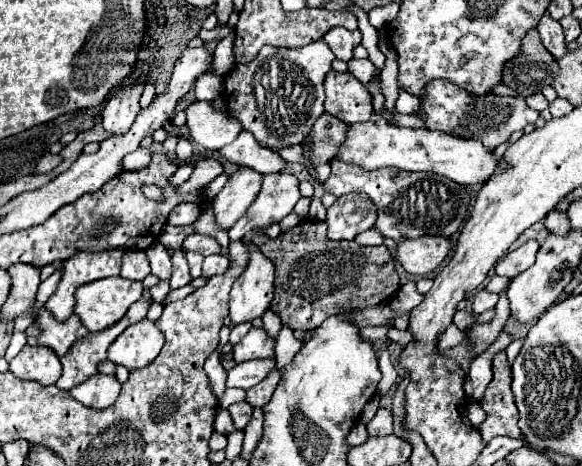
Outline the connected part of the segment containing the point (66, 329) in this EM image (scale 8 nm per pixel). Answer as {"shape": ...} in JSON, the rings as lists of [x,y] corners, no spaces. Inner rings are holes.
{"shape":[[[46,308],[40,310],[36,324],[42,330],[38,336],[38,342],[42,346],[52,348],[58,356],[64,356],[74,342],[82,340],[89,334],[89,331],[80,324],[78,316],[70,316],[70,320],[66,322],[56,322],[56,318]]]}

